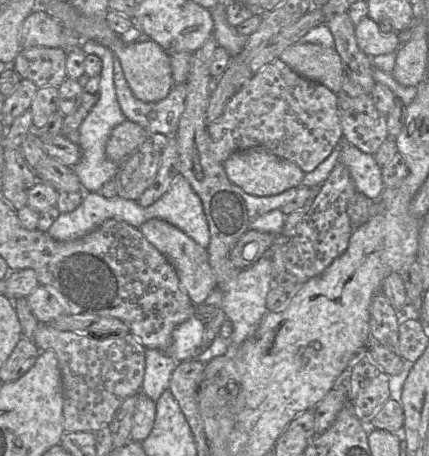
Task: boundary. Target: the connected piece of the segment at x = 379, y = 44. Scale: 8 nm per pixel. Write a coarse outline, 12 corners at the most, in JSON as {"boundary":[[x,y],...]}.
{"boundary":[[368,16],[355,25],[357,44],[369,57],[395,53],[399,32],[381,35]]}

